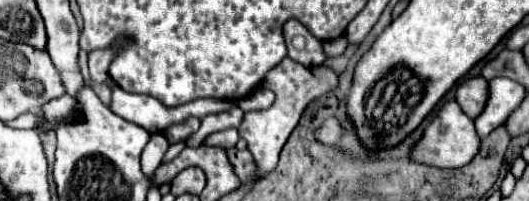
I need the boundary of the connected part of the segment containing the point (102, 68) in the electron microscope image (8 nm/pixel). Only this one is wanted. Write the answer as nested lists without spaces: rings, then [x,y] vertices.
[[[104,48],[104,50],[94,50],[88,54],[88,66],[90,66],[90,80],[92,82],[106,82],[108,78],[108,66],[114,60],[114,56],[120,50],[116,48]]]

